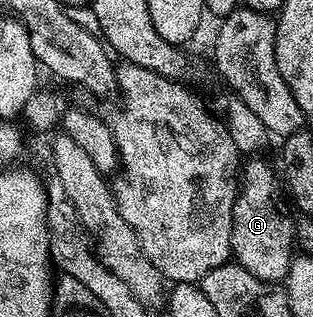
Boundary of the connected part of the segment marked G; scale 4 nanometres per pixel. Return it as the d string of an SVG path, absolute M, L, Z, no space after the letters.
M260 157L243 164L239 178L240 190L236 193L234 213L232 214L232 259L239 263L246 273L254 273L267 283L283 284L288 278L288 270L294 258L296 228L294 219L280 208L280 199L276 196L278 179Z

